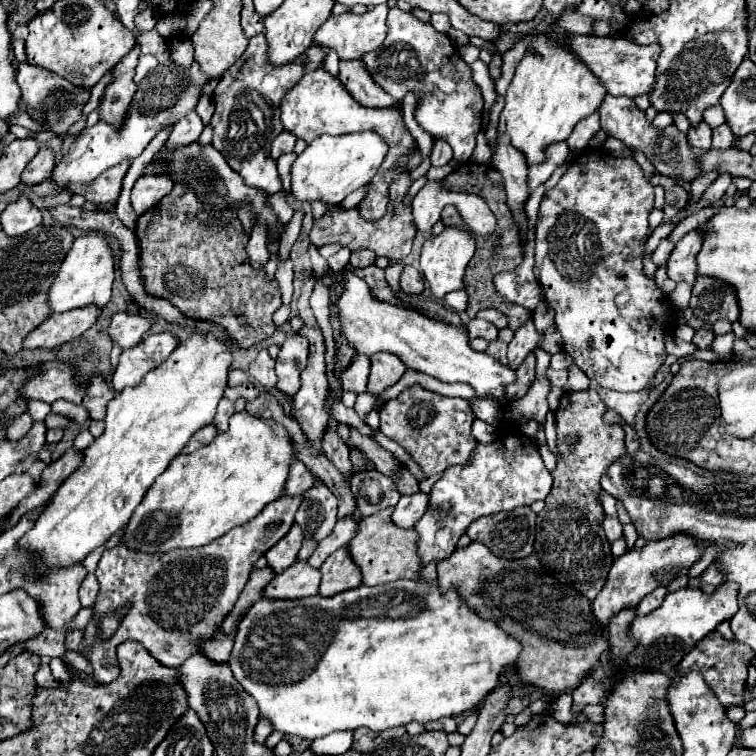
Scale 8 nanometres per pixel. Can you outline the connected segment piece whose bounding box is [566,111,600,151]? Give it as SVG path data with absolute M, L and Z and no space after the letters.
M594 111L592 115L588 115L580 123L576 123L576 127L574 127L572 135L566 139L566 143L570 145L572 151L582 151L588 147L590 139L598 133L598 129L600 129L600 113Z

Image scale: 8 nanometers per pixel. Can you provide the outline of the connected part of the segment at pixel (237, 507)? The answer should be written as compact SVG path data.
M248 411L234 413L230 417L230 429L216 435L206 447L196 449L188 455L178 455L168 469L156 477L142 503L136 507L132 519L126 525L122 543L140 549L144 553L172 551L178 547L202 547L210 541L226 535L230 529L254 519L268 503L284 495L284 485L288 479L288 469L296 457L296 449L284 425L254 417Z

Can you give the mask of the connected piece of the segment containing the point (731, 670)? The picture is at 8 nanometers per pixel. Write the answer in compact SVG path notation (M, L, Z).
M710 633L708 637L704 637L704 641L700 641L700 645L696 645L696 649L692 649L692 653L688 653L688 657L684 657L684 661L680 663L680 673L688 673L690 667L700 667L706 683L712 687L712 691L716 693L718 701L724 707L730 705L742 705L742 689L746 683L746 671L748 671L748 663L752 661L752 649L748 651L746 645L740 645L738 641L726 641L720 633Z

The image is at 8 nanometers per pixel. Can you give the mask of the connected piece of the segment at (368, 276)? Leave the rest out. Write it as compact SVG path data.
M370 265L370 267L366 267L366 269L354 269L354 273L368 283L368 287L370 287L374 299L396 305L396 297L394 297L394 293L392 293L392 289L388 289L388 283L386 283L386 279L384 279L384 269L380 269L380 267L376 267L376 265Z

